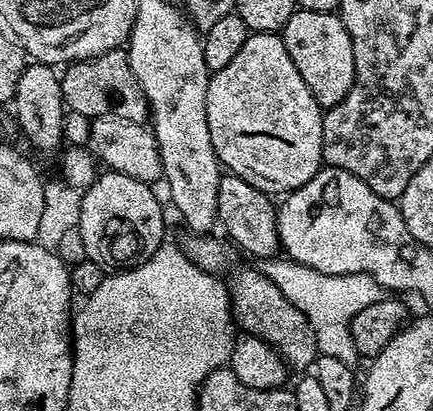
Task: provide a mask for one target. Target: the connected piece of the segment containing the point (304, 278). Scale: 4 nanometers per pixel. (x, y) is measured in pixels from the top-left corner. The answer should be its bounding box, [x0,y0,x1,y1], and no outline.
[262,257,385,364]

